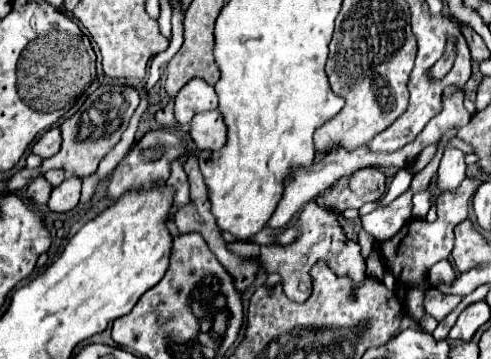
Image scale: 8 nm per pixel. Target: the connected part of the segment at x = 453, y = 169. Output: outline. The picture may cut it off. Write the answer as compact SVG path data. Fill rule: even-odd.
M445 148L437 176L433 180L435 188L441 192L455 192L455 188L465 180L465 160L463 152L457 148Z

